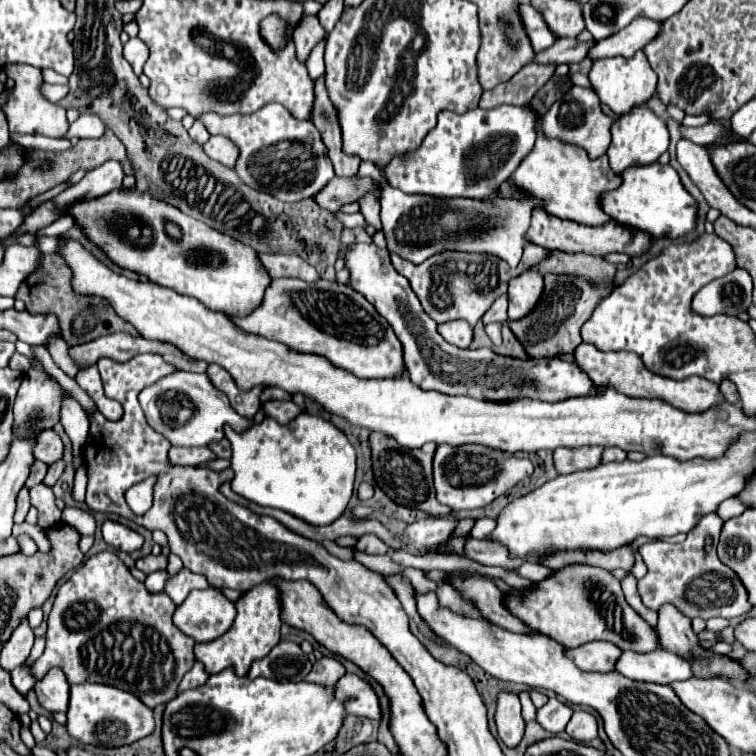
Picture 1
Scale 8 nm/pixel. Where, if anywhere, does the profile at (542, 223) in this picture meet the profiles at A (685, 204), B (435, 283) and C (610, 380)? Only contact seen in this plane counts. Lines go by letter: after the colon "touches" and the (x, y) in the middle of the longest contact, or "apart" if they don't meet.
A: touches (633, 227)
B: touches (539, 246)
C: apart

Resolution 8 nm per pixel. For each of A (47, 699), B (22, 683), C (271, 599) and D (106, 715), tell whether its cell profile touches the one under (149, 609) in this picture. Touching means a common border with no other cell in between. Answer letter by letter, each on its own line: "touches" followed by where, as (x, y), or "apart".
A: touches (61, 673)
B: touches (31, 674)
C: touches (194, 653)
D: touches (118, 688)

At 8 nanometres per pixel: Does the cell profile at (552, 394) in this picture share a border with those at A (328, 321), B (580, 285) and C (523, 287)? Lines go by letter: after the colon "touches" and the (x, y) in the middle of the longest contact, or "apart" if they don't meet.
A: touches (386, 322)
B: touches (542, 357)
C: apart

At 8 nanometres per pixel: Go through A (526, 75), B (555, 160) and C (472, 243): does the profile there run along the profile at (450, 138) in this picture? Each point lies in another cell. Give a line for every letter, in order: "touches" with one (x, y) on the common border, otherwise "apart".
A: touches (502, 104)
B: touches (532, 147)
C: touches (440, 196)

